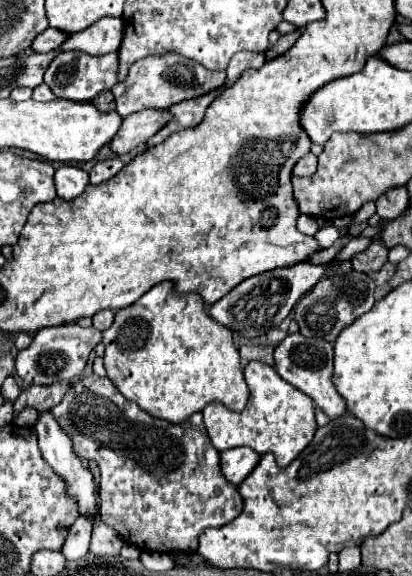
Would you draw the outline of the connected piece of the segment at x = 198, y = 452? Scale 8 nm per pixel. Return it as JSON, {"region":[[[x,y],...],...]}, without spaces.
{"region":[[[108,377],[78,379],[50,413],[72,439],[74,453],[80,459],[94,459],[100,465],[100,521],[114,527],[126,543],[142,551],[194,553],[204,529],[222,527],[244,509],[238,487],[228,483],[220,471],[220,453],[208,439],[202,413],[194,413],[184,423],[156,419],[136,403],[126,401]]]}

